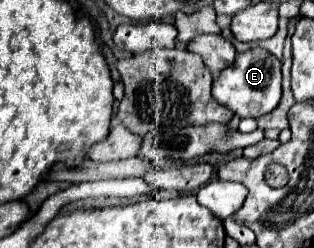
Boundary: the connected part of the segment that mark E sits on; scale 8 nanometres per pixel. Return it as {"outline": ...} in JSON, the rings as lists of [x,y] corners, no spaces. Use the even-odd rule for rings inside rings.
{"outline":[[[262,48],[238,54],[234,64],[214,78],[212,96],[218,104],[230,108],[240,118],[260,118],[278,106],[282,96],[282,62]]]}

